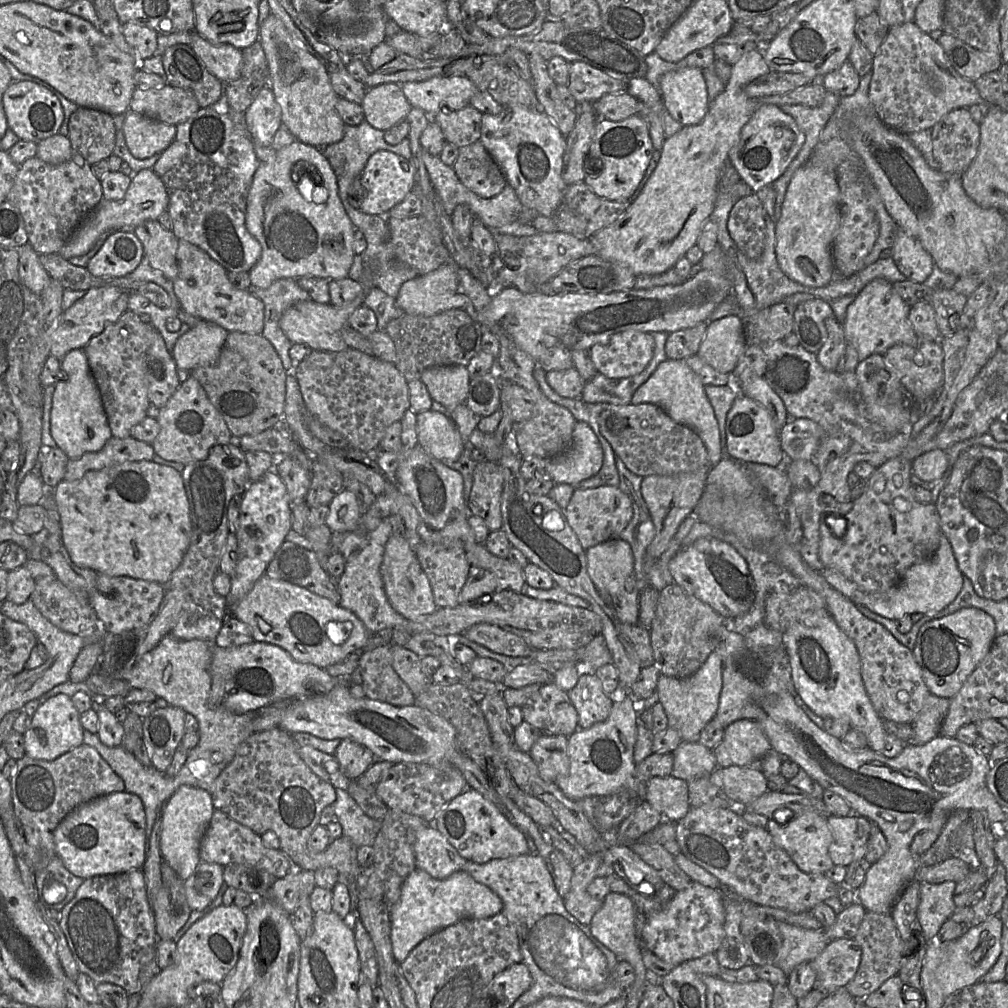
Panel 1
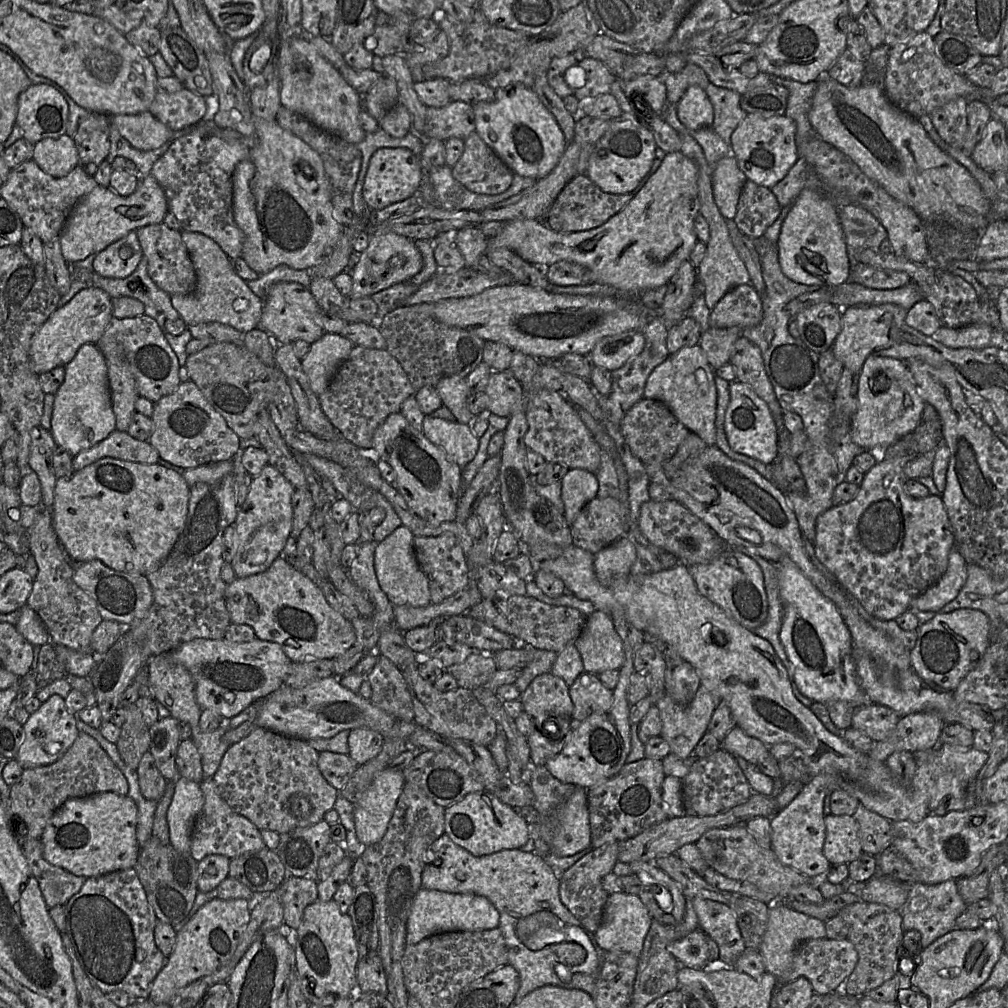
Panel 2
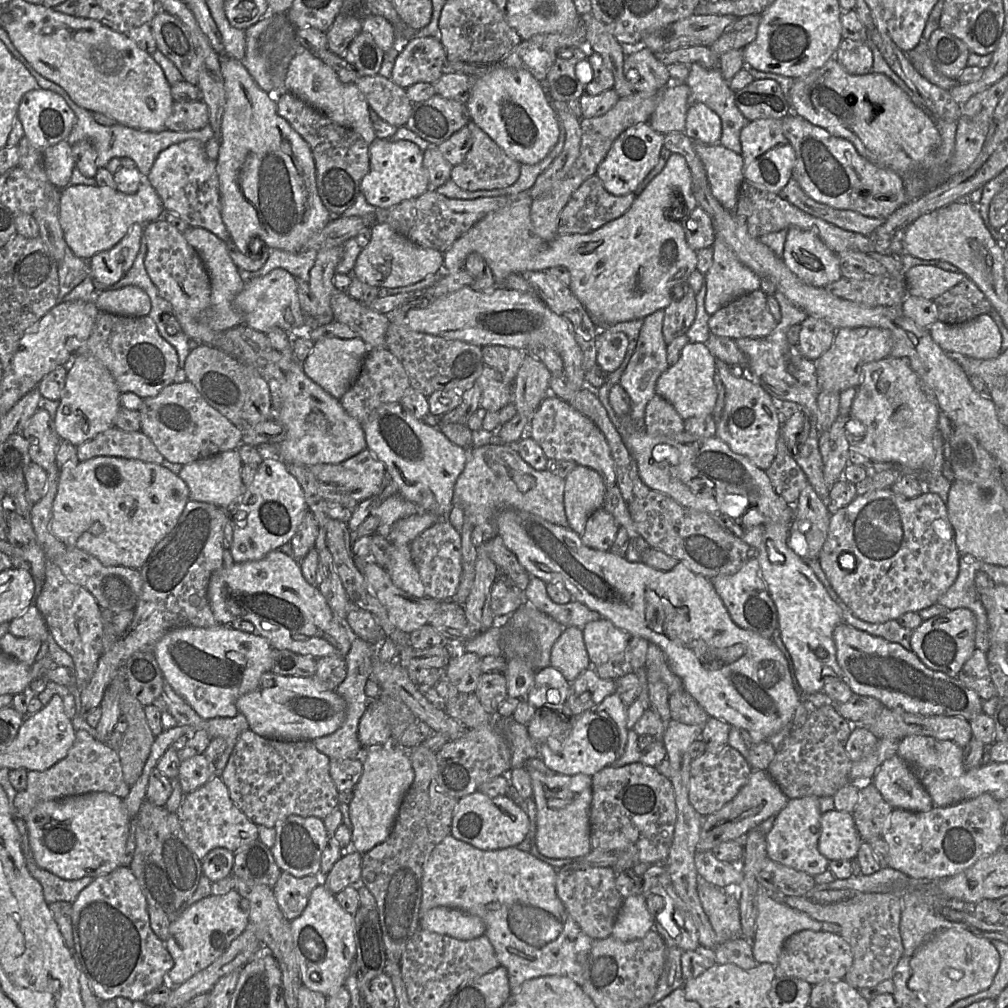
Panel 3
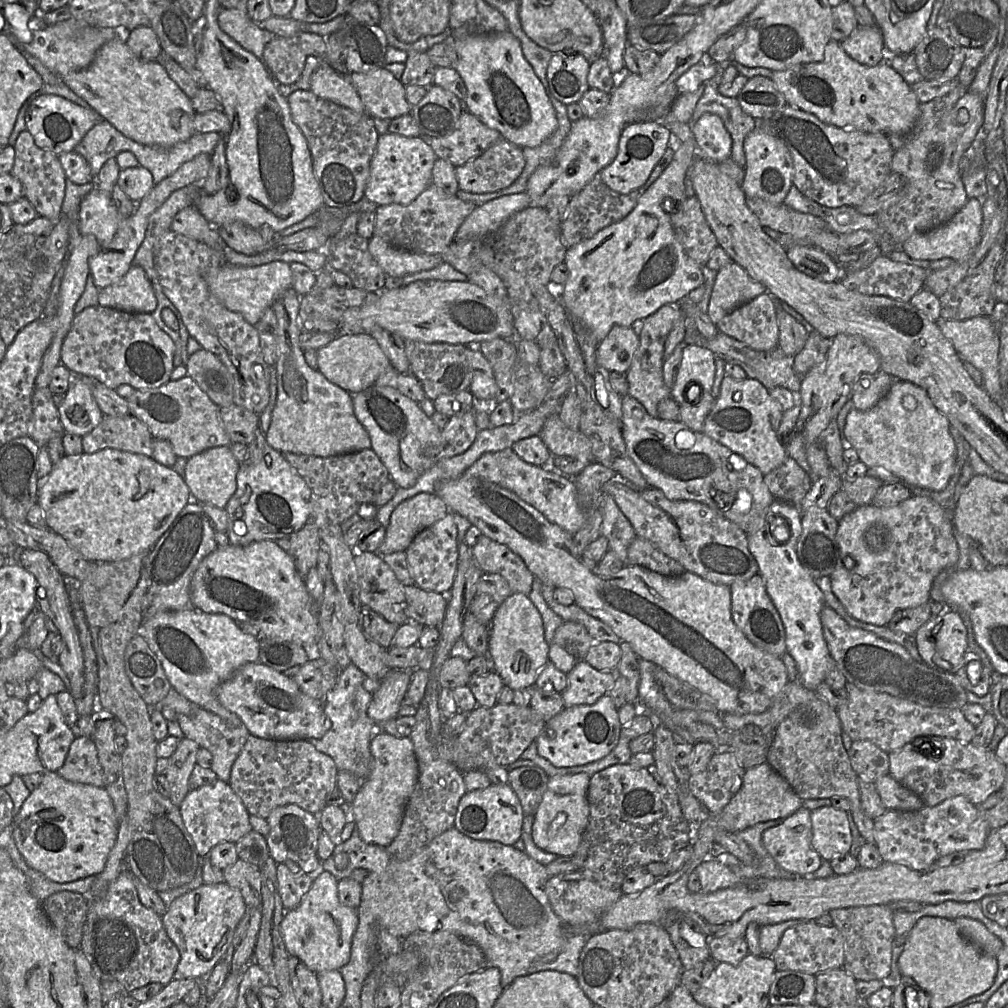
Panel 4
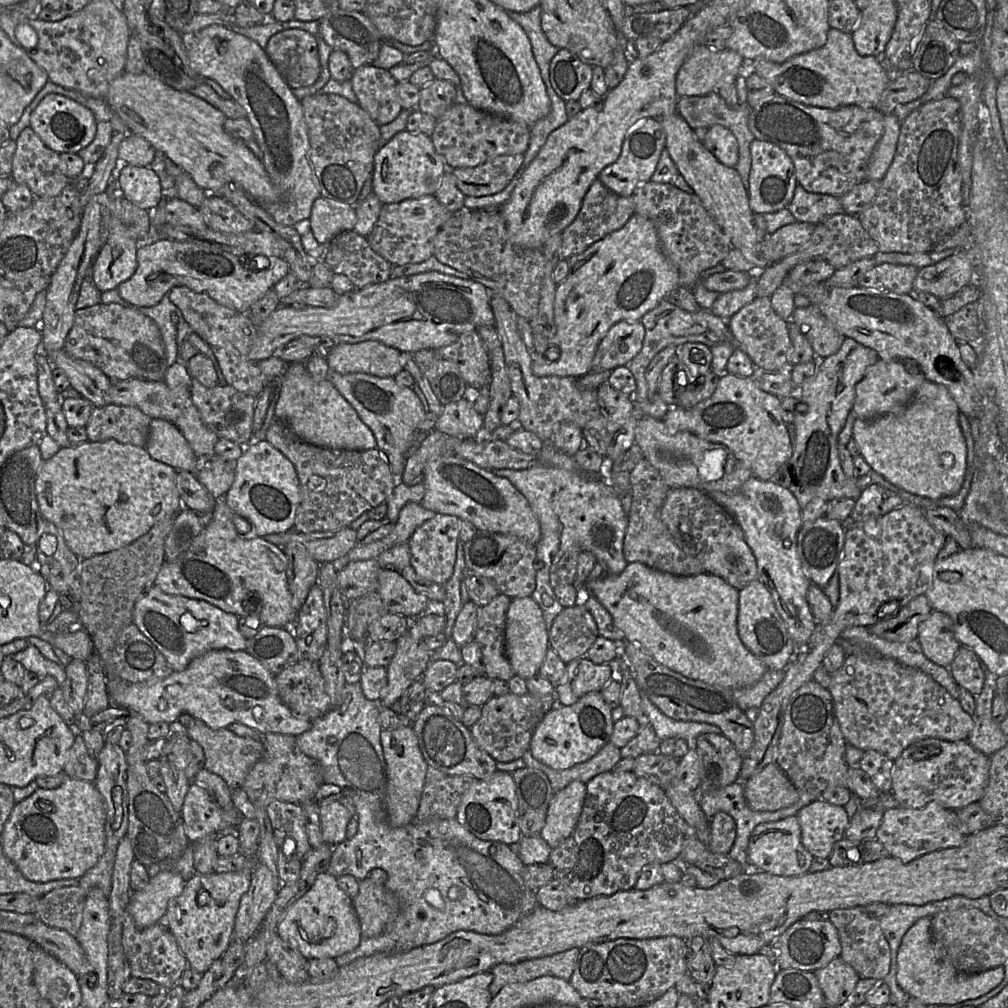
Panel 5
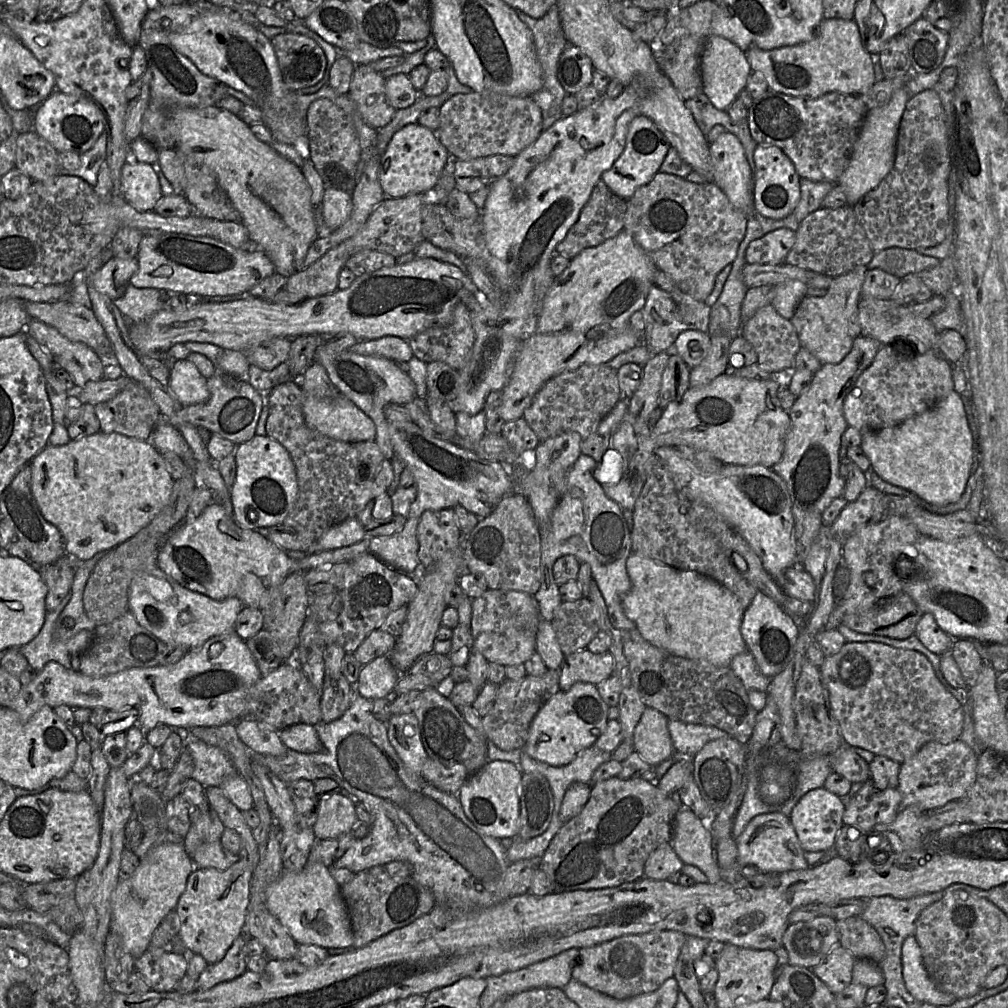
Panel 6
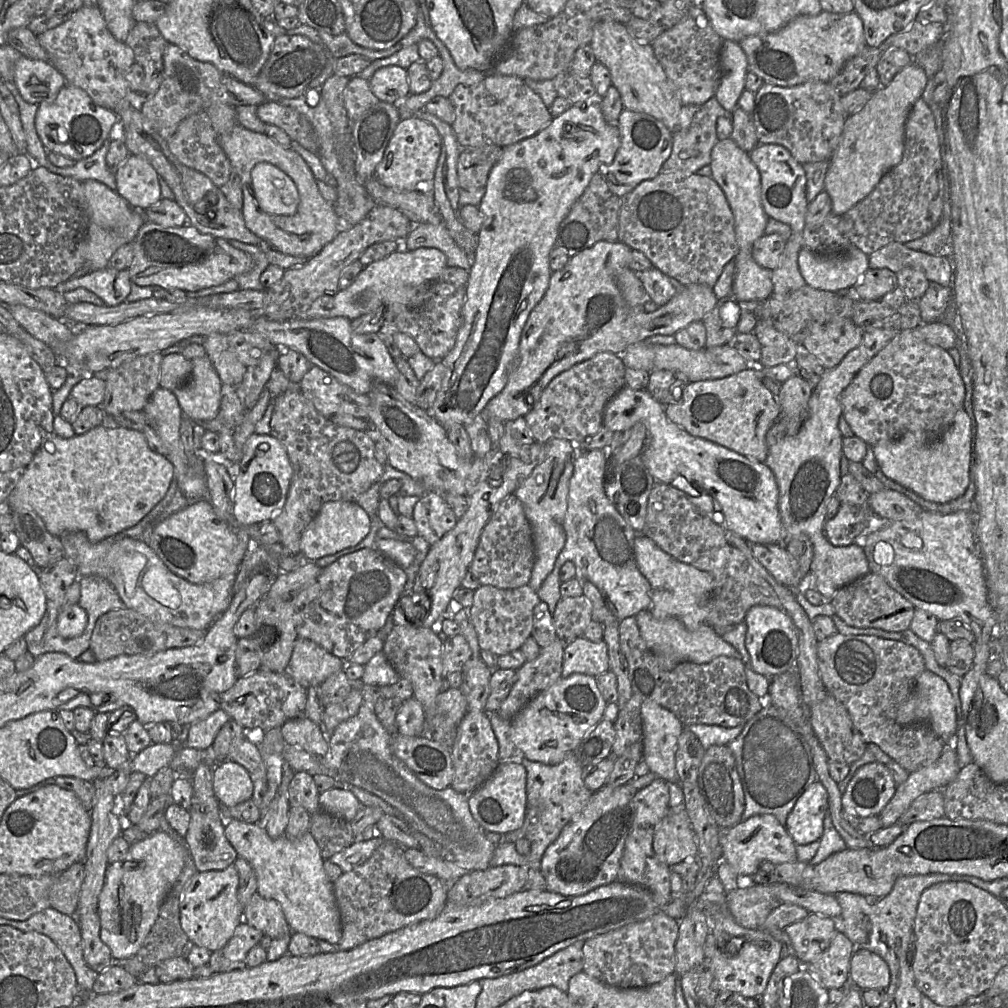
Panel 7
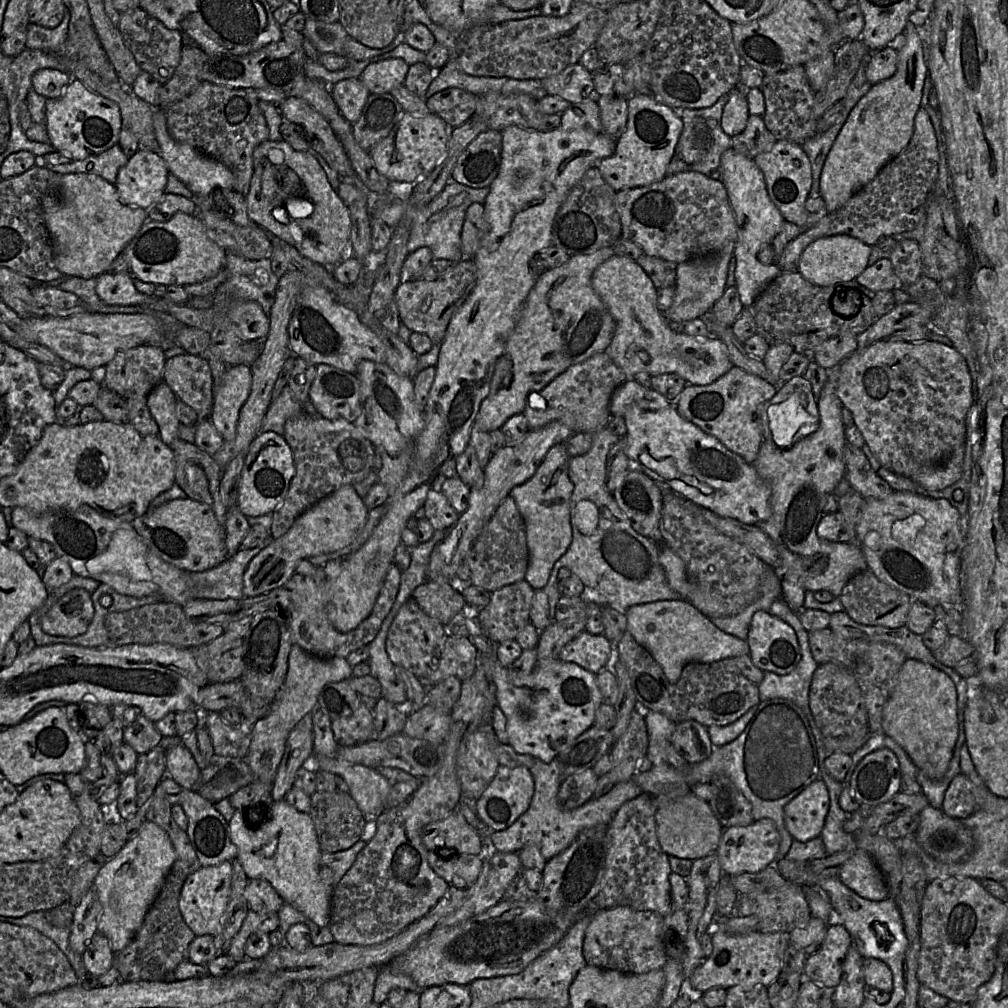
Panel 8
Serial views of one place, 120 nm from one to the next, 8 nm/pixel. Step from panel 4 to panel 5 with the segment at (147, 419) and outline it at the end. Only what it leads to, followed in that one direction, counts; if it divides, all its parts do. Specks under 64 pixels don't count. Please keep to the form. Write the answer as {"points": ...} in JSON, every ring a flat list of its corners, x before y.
{"points":[[141,379,112,381,110,389,105,394,105,402,120,406,134,406,151,419,167,420,180,430,199,459,208,459,215,455,214,447,219,436,202,421,201,415,192,401,190,387,170,388,165,381,153,382]]}

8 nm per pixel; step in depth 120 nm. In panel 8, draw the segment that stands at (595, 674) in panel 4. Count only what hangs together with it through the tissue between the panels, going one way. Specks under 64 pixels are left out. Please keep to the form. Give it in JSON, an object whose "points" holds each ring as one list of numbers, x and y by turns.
{"points":[[583,631,561,649,559,659,597,674,606,668,612,647,614,643,608,641,603,634,593,635]]}

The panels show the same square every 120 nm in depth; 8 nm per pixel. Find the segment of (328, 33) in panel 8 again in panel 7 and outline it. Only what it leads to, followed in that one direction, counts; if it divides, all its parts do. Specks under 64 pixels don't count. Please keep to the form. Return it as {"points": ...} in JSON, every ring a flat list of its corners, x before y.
{"points":[[324,31,318,32,320,33,320,37,324,44,328,47,335,58,341,58,351,54,358,54,373,61,375,59,387,58,402,49,400,42,398,42,388,49,373,50,359,46,353,42,346,32,340,35,331,35]]}

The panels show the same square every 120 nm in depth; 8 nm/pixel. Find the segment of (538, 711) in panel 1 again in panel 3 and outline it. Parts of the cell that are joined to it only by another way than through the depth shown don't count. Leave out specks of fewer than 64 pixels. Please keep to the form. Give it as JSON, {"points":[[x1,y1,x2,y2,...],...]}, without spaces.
{"points":[[551,665,536,671,533,685,525,696,536,709,545,705,565,704,570,694,570,683]]}

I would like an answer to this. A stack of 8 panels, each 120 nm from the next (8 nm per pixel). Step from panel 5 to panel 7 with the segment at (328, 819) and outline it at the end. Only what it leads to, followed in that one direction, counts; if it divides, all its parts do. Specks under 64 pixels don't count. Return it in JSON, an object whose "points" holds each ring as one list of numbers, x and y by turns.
{"points":[[332,788,319,796,320,810,351,822,361,808,361,802,350,791]]}

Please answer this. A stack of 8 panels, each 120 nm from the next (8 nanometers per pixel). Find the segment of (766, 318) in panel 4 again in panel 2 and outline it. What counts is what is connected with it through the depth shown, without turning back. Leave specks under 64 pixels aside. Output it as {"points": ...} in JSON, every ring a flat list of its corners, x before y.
{"points":[[752,284,730,289,710,311,709,326,714,328,758,325,763,318,761,296]]}

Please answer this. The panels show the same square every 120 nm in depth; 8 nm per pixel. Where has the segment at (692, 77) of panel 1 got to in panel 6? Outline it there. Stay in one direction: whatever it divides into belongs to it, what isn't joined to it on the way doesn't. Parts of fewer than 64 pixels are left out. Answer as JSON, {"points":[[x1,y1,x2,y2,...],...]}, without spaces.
{"points":[[723,132,709,144,713,182,732,205,748,217,754,214,754,176,739,139]]}

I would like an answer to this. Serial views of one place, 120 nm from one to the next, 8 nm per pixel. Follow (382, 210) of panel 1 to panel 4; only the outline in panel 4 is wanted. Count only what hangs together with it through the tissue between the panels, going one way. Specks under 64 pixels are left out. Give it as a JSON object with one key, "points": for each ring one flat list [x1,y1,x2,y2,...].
{"points":[[387,133,380,135,370,164,364,197,378,206,408,205,432,185,432,169,438,159,430,144,420,137]]}

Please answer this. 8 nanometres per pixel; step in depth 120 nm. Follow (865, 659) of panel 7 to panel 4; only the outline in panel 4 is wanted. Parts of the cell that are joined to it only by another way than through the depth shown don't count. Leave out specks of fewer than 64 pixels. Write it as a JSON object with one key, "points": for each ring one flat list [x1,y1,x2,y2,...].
{"points":[[848,682,845,691,847,698,837,709,842,731,853,741,871,741,887,753,913,742,915,738,929,736,948,737,969,743,976,732,976,727,965,718,960,709,922,706,887,693,862,690]]}

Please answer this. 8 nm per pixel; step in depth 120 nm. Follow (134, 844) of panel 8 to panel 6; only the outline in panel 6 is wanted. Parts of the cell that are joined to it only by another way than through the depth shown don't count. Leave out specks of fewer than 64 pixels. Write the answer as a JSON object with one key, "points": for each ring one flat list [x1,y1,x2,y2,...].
{"points":[[162,843,151,848,129,877,119,880,111,895,110,930,117,933,135,959,150,946,152,935,167,914,175,909,188,877,195,869,184,844]]}

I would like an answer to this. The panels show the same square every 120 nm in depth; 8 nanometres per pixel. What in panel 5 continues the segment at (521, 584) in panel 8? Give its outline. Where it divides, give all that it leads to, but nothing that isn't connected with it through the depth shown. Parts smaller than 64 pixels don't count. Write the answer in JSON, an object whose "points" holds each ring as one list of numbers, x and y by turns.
{"points":[[499,593,477,610,474,640,484,657,485,675,492,680,508,681,515,673,505,654,506,613,511,598]]}

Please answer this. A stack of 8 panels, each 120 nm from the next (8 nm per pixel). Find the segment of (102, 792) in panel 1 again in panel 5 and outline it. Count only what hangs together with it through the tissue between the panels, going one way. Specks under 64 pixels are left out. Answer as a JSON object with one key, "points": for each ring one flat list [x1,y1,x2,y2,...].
{"points":[[82,735,75,737,72,747,69,749,64,772,71,778,95,783,98,761,89,754]]}

